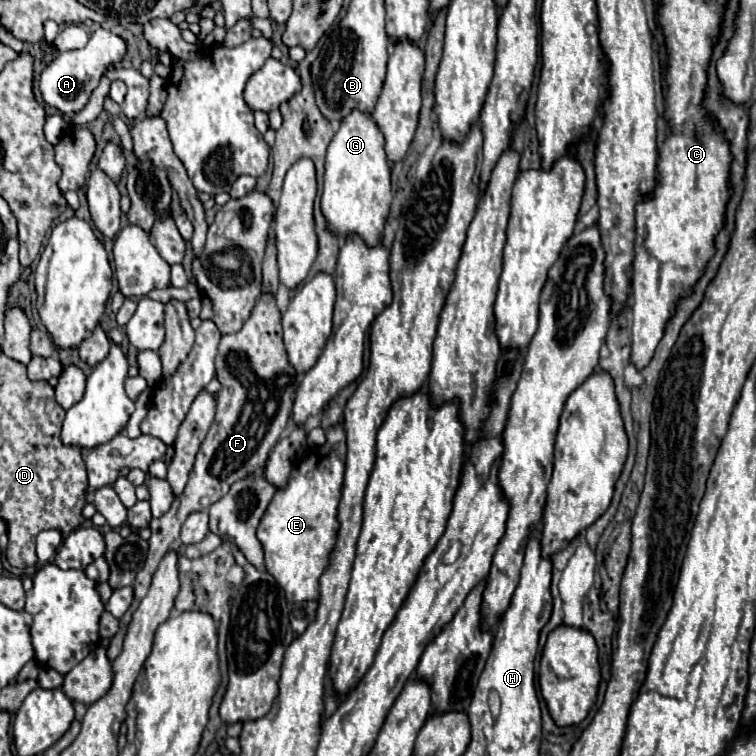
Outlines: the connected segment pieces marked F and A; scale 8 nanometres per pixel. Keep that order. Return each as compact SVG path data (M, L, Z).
M262 294L252 310L248 322L236 332L222 336L216 356L216 378L222 384L218 400L216 400L216 418L210 426L206 440L202 442L194 470L190 480L180 496L172 502L170 510L162 518L152 518L150 530L152 538L148 540L150 550L144 568L136 576L134 582L134 600L128 612L120 618L120 630L112 636L106 656L114 660L122 650L122 640L126 634L126 626L138 608L140 600L146 596L150 588L152 574L156 572L162 556L178 544L178 534L184 518L198 510L210 508L210 498L218 502L234 482L248 478L254 468L264 468L272 446L278 442L282 430L288 424L292 412L292 398L296 390L296 370L292 370L284 342L280 338L280 310L276 308L276 300L272 294Z
M98 28L88 44L84 48L78 50L68 50L68 52L60 52L52 64L48 64L40 76L40 94L42 100L48 106L54 106L58 112L62 114L76 114L78 110L82 110L92 94L92 90L98 86L100 78L104 76L106 68L112 66L114 62L122 60L126 54L126 44L122 38L118 38L116 34Z

